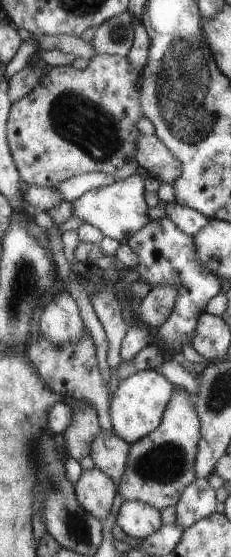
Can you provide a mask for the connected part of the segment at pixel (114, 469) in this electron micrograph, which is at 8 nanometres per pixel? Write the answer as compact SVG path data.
M100 430L89 447L89 456L94 467L108 474L117 484L125 474L129 450L129 444L112 430Z

